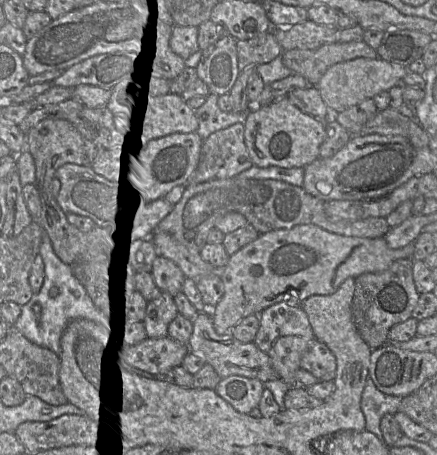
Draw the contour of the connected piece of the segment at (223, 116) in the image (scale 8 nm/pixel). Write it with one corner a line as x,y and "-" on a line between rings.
211,93
205,103
194,110
198,118
197,134
205,140
212,133
236,123
243,123
247,113
224,112
218,105
218,95

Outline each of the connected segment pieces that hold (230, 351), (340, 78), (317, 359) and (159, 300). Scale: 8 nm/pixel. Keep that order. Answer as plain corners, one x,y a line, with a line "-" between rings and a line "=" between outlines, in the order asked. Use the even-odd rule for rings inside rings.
210,311
198,312
192,322
193,332
188,341
190,351
212,365
221,378
241,375
247,378
256,378
262,383
279,378
271,365
269,356
261,351
254,342
244,343
231,334
218,334
214,328
=
355,58
340,62
327,69
316,85
322,100
331,113
339,113
366,99
372,99
382,91
389,91
393,86
401,84
408,69
400,64
388,62
381,58
=
316,338
303,353
300,368
321,381
333,381
336,375
336,357
328,346
=
165,291
151,298
145,306
143,323
148,336
168,336
168,326
179,314
174,298

